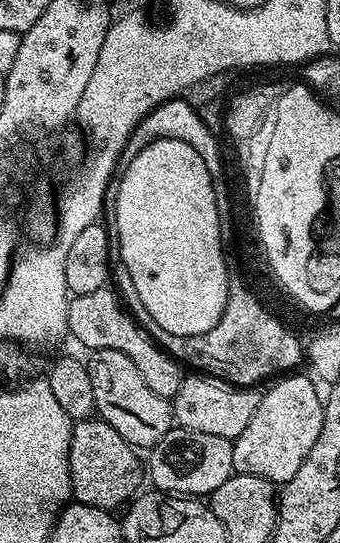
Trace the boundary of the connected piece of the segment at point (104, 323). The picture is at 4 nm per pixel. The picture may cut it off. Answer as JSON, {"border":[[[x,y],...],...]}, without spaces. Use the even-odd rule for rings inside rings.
{"border":[[[111,287],[94,290],[94,294],[72,296],[68,302],[68,332],[87,350],[122,350],[142,374],[150,390],[171,400],[178,394],[186,372],[182,364],[164,351],[132,318],[121,297]]]}

